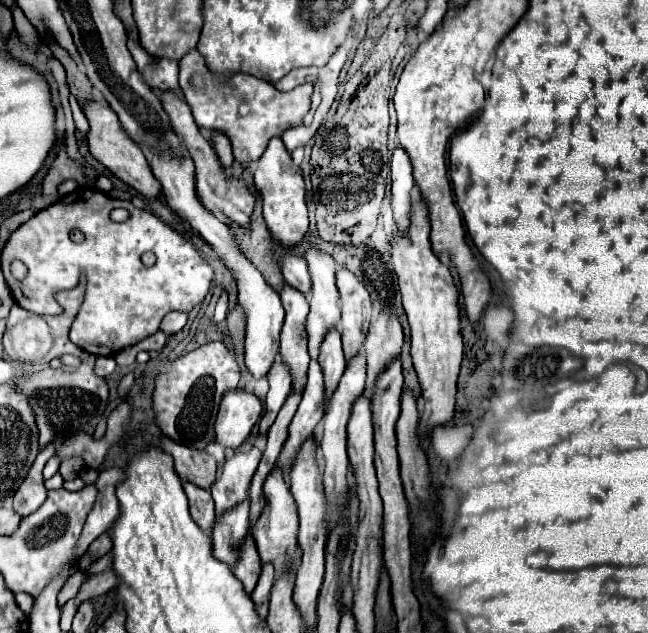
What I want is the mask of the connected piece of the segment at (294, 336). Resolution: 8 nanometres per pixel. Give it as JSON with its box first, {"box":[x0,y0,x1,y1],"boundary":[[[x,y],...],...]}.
{"box":[280,286,310,390],"boundary":[[[284,286],[280,298],[286,310],[286,320],[280,336],[280,356],[292,376],[292,388],[300,390],[306,384],[306,372],[310,364],[306,334],[308,302],[302,292],[294,292],[294,288],[288,286]]]}

